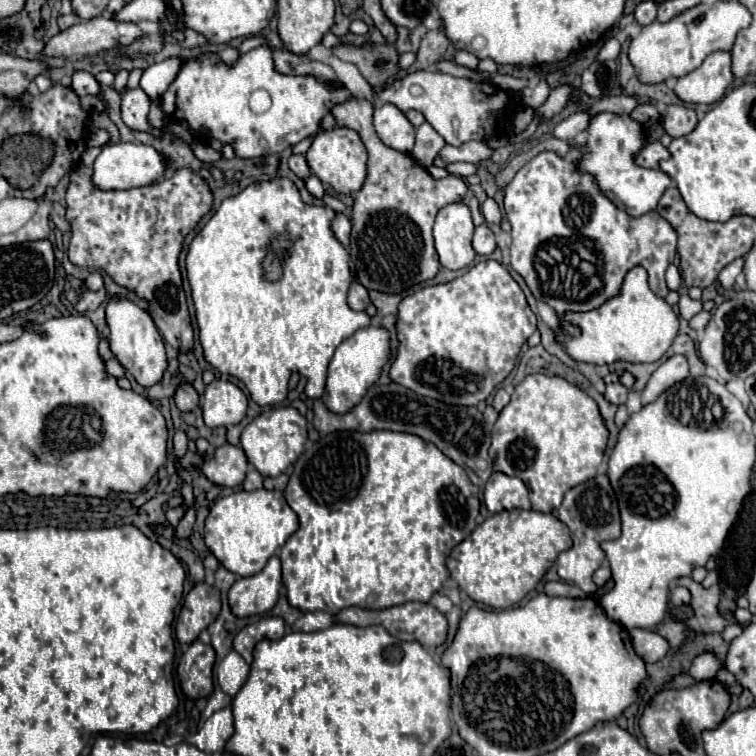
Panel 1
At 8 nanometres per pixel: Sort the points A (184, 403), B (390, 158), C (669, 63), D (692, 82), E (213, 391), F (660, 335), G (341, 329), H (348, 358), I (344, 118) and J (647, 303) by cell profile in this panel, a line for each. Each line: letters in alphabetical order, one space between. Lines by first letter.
A
B I
C
D
E
F J
G
H

